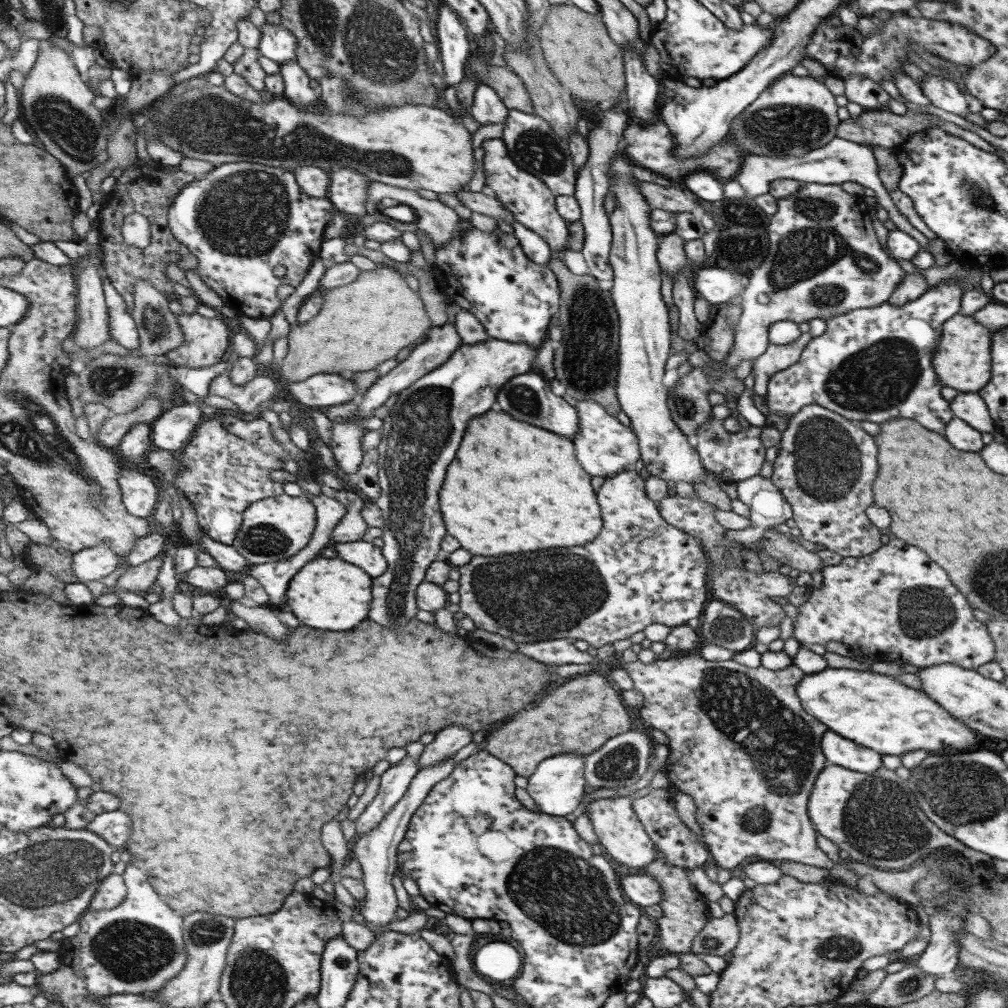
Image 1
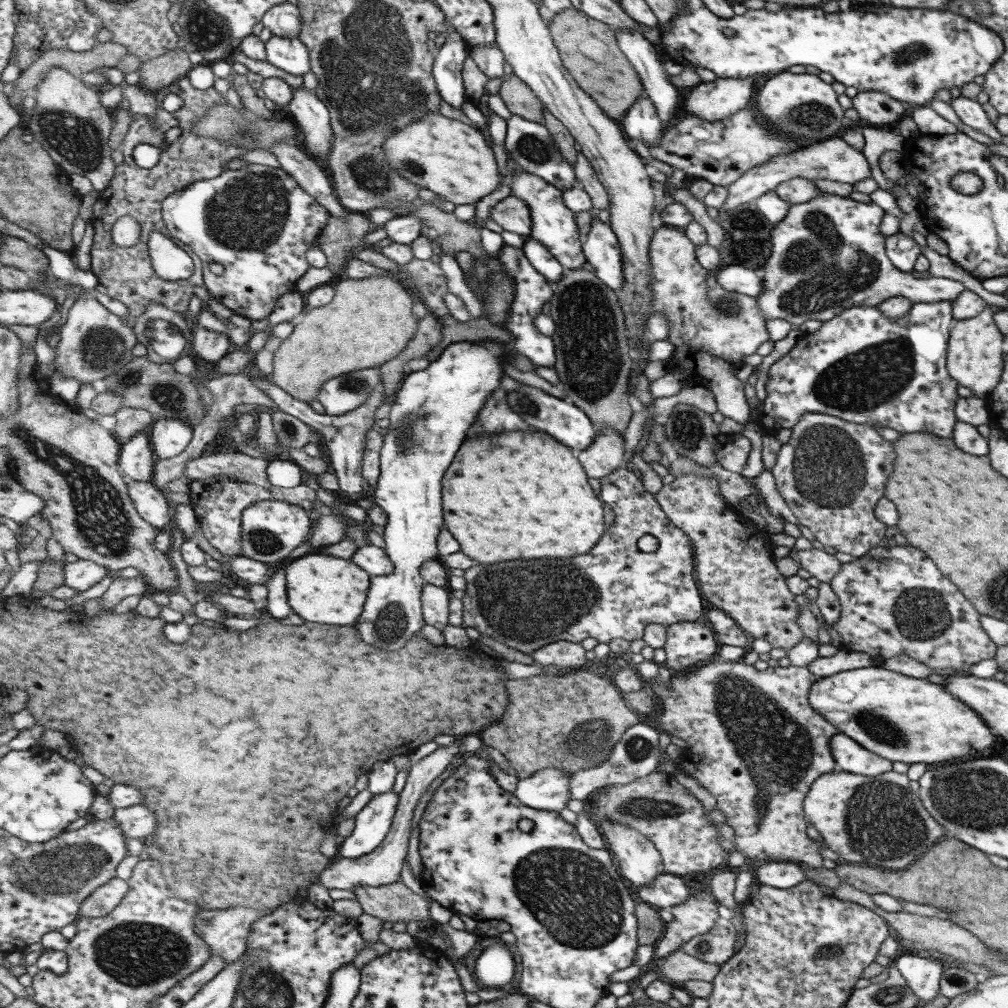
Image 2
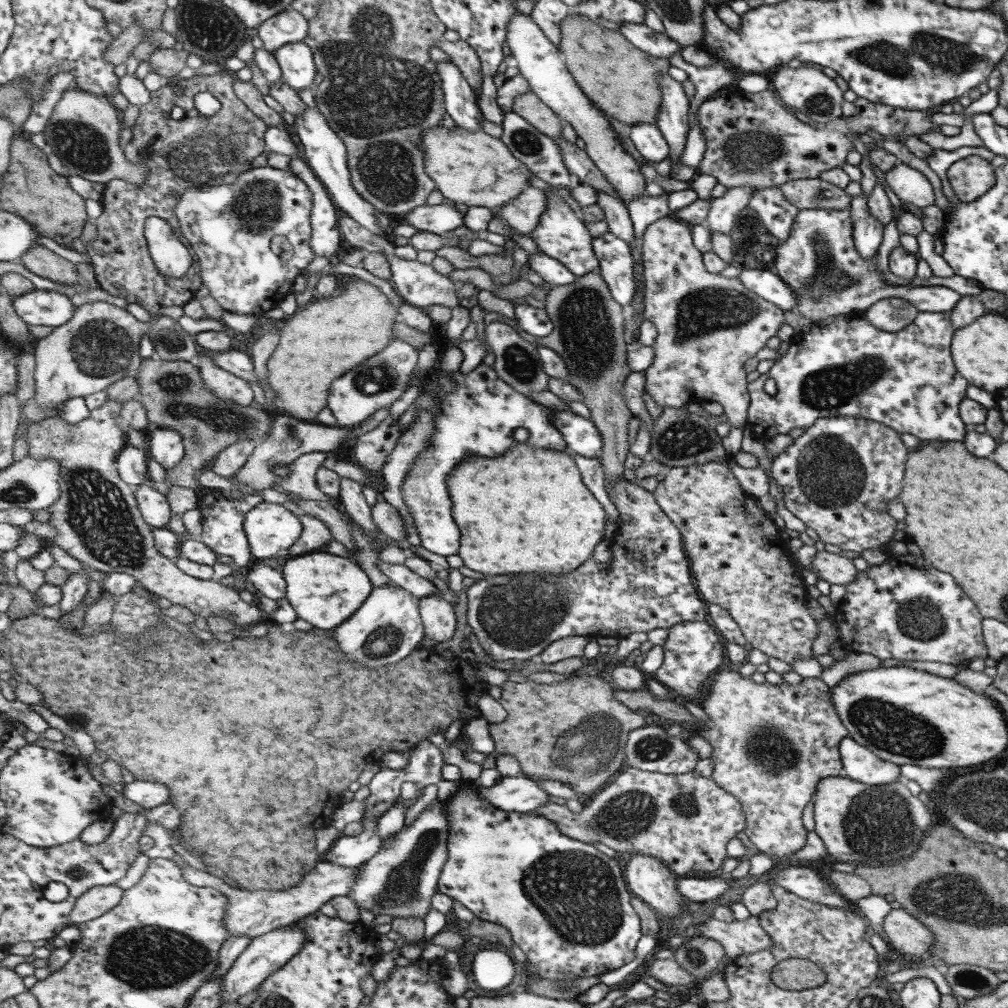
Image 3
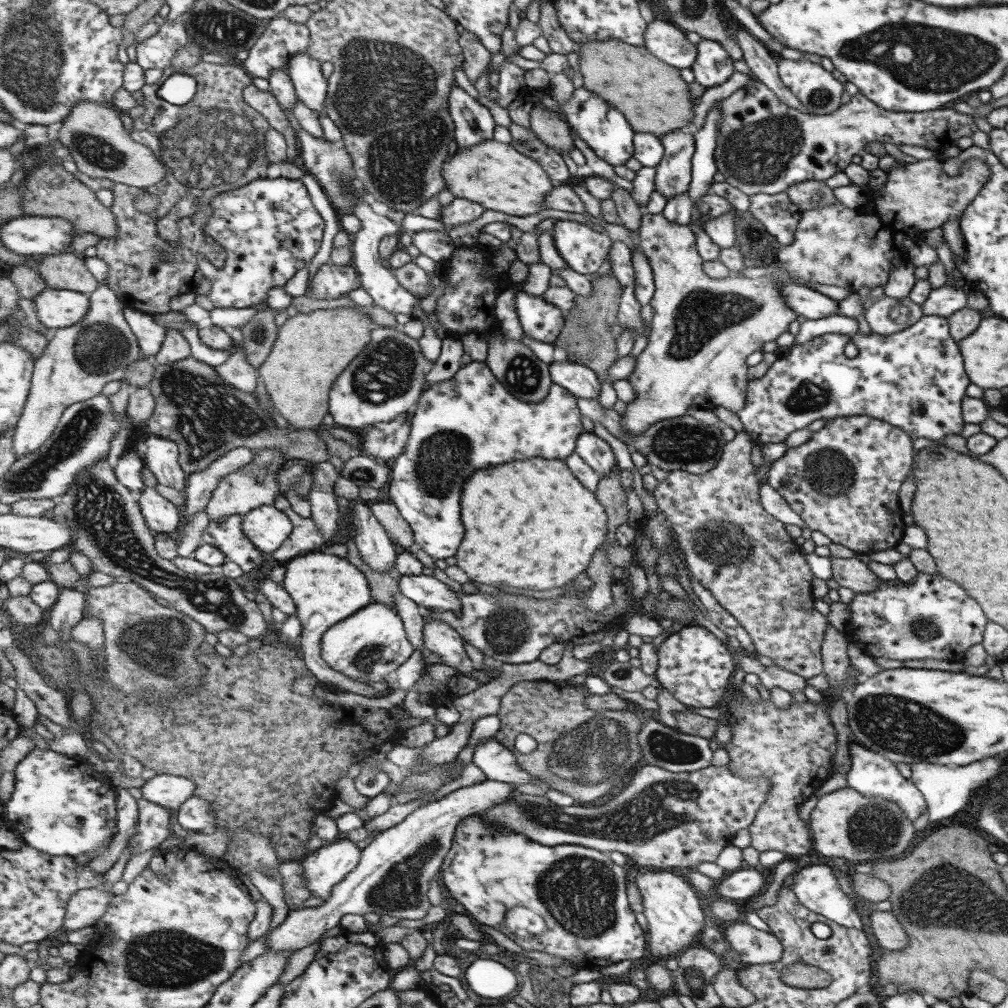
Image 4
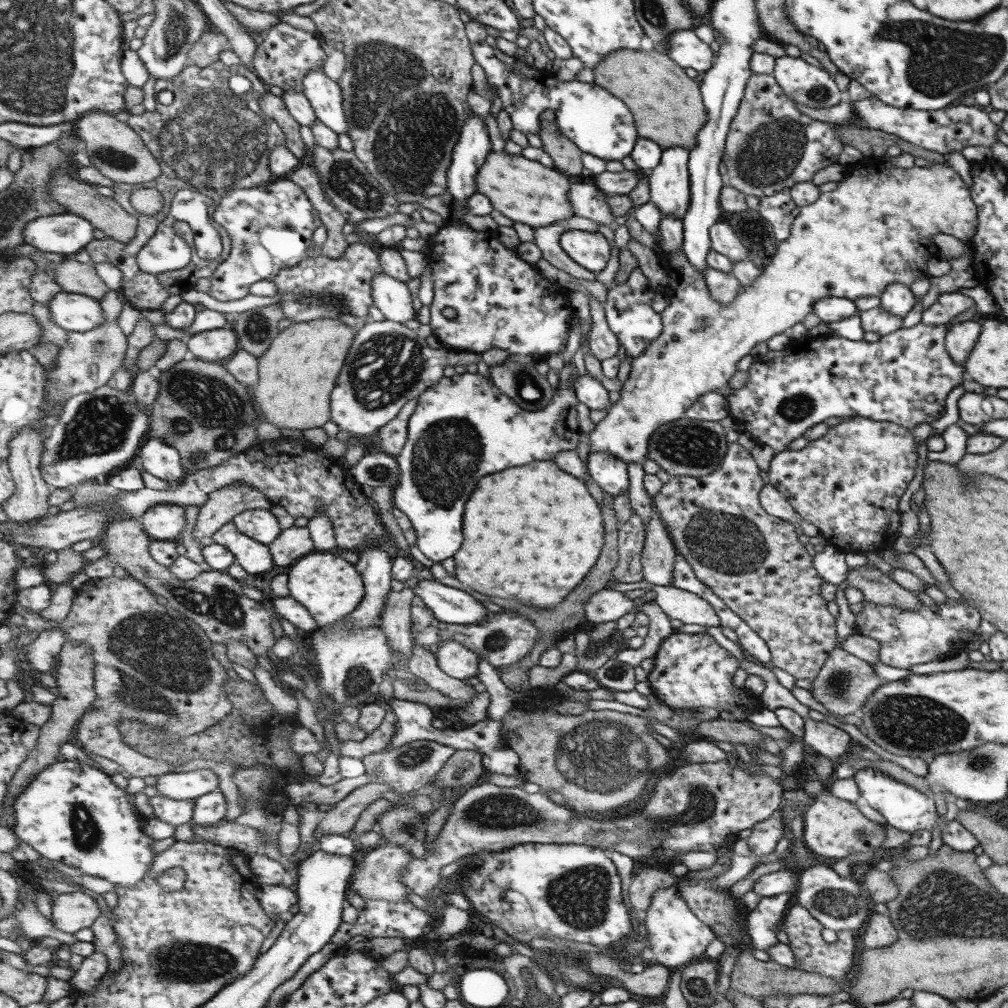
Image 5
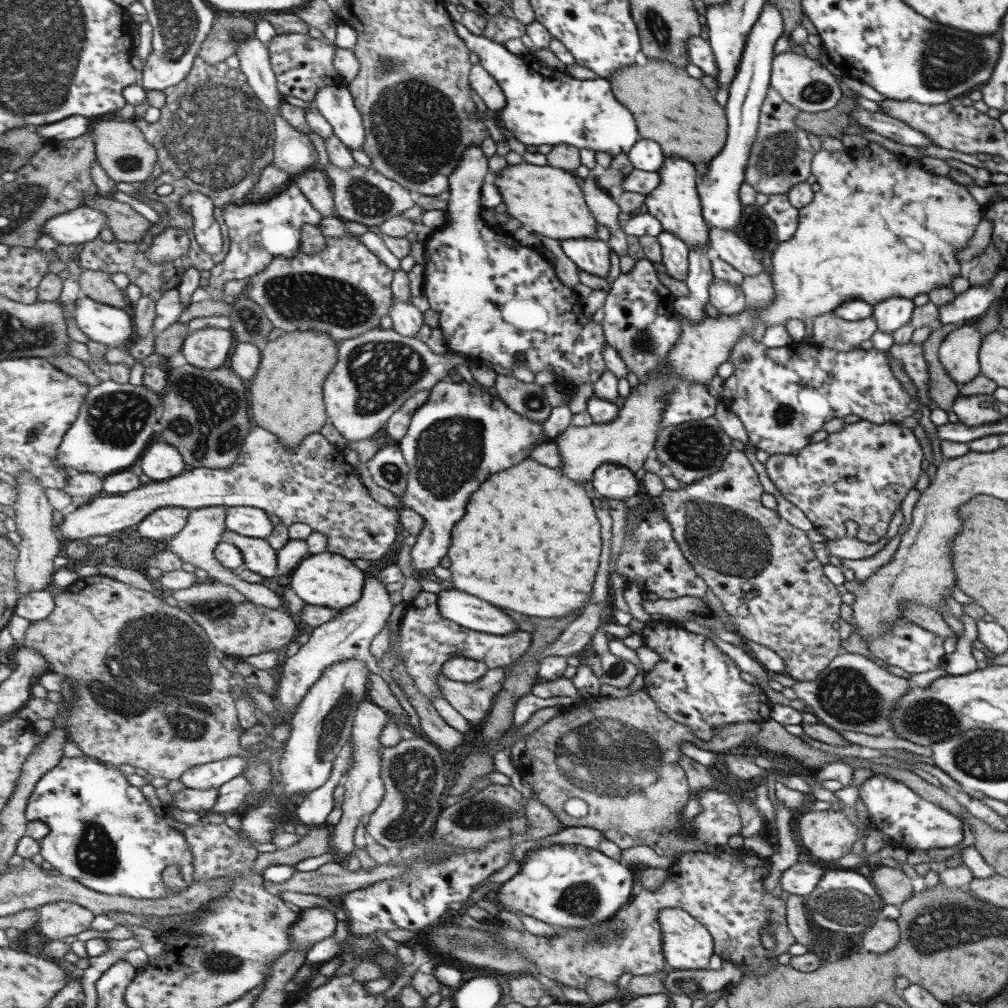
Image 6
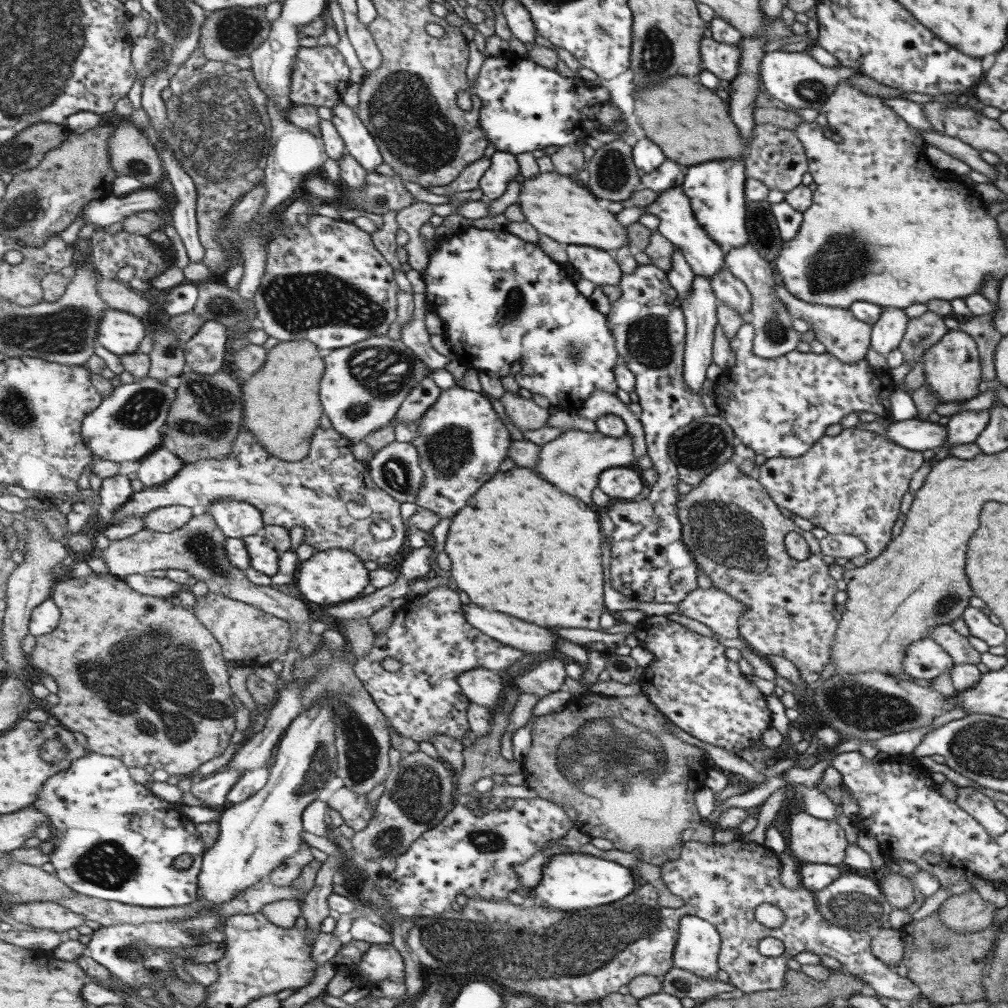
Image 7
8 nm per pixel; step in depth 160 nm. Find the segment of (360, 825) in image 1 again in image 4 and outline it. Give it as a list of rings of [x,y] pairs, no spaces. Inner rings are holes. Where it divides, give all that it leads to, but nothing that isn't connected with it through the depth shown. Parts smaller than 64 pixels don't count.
[[[346,838],[309,853],[301,863],[306,870],[306,883],[312,896],[327,902],[333,888],[361,862],[362,854],[358,843]]]

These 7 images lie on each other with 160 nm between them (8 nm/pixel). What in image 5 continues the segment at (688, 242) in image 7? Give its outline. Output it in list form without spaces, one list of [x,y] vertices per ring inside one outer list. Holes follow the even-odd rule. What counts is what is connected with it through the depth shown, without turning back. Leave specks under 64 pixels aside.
[[[675,146],[661,151],[659,162],[647,173],[649,202],[657,206],[662,215],[677,216],[682,219],[685,216],[689,204],[688,191],[688,150]]]

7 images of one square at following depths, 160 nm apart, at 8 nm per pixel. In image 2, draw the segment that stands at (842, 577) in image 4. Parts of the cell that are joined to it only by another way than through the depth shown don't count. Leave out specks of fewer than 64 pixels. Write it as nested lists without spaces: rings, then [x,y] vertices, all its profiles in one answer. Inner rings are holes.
[[[814,547],[808,550],[797,550],[794,559],[819,583],[829,583],[840,567],[840,562],[833,555]]]

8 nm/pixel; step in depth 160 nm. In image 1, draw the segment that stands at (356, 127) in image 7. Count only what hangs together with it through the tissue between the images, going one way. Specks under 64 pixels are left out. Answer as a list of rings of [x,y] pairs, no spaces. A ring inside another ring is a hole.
[[[264,23],[260,26],[262,39],[258,48],[263,56],[275,61],[279,65],[287,61],[297,61],[297,49],[299,49],[299,38],[287,27],[281,24]]]

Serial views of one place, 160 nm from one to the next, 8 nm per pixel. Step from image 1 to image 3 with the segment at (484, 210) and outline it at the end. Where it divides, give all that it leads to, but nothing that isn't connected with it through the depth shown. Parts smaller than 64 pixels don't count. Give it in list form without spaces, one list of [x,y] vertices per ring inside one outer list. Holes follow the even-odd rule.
[[[529,186],[515,200],[499,208],[500,217],[515,231],[529,236],[545,214],[548,198],[545,192]]]

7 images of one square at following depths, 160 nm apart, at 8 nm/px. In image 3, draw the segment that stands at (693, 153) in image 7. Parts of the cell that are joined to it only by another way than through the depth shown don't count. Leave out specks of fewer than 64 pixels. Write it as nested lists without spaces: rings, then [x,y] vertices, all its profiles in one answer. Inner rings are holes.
[[[569,14],[559,23],[560,39],[556,44],[563,53],[564,62],[577,86],[588,96],[604,114],[612,116],[619,122],[634,125],[638,122],[651,123],[656,119],[660,92],[658,76],[670,66],[666,58],[655,58],[635,48],[621,33],[606,29],[595,22],[589,22],[585,16]]]

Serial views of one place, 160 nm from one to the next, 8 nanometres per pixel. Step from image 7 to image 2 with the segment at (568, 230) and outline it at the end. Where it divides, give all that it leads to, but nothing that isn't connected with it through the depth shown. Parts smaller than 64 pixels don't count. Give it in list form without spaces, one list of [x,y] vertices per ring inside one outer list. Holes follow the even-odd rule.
[[[433,111],[392,134],[384,142],[386,160],[393,171],[455,205],[473,204],[495,193],[501,184],[499,166],[481,129]]]

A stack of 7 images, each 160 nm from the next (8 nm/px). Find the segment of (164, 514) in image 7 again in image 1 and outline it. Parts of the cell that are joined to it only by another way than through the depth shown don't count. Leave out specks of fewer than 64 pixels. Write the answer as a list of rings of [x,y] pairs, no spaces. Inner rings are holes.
[[[138,468],[123,469],[120,472],[120,487],[124,495],[125,507],[139,518],[151,520],[161,501],[155,477],[142,473]]]

